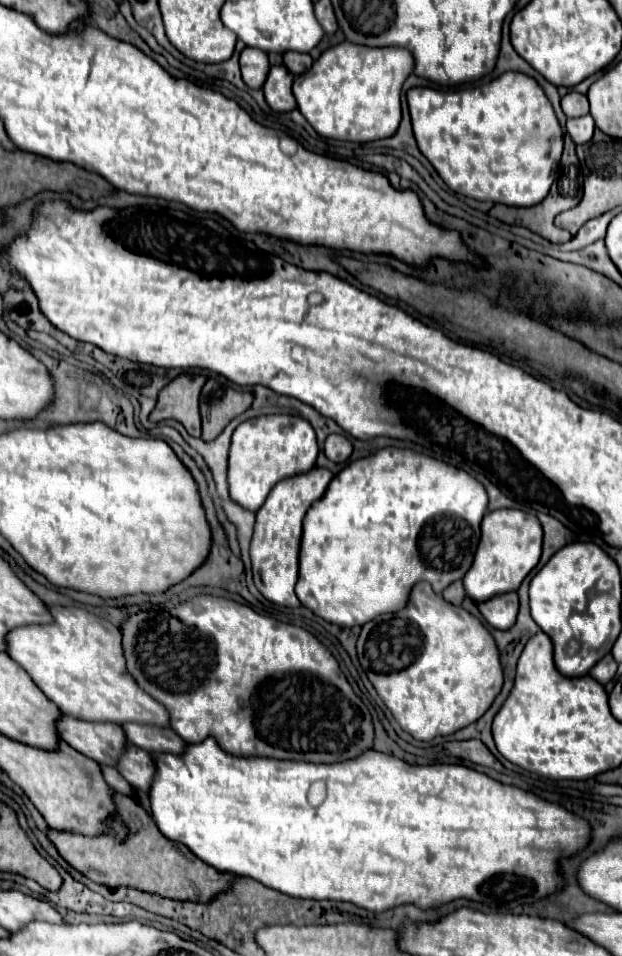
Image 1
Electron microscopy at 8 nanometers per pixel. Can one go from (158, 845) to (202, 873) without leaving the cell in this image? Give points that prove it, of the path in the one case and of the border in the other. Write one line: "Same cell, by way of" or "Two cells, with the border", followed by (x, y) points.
Same cell, by way of (174, 868)

